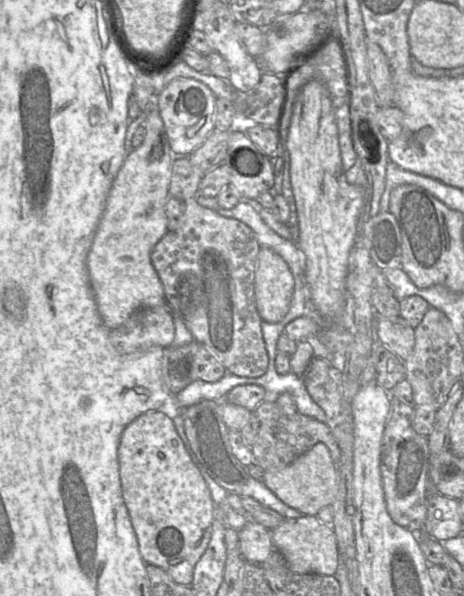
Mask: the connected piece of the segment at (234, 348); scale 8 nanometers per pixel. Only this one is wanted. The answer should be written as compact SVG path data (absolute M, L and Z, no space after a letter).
M196 198L184 202L184 211L175 229L167 230L151 253L152 265L162 282L166 305L173 317L180 317L193 340L204 345L225 370L241 377L259 377L268 367L268 354L262 335L262 318L254 298L254 277L261 248L253 230L242 221L226 218L203 207Z

